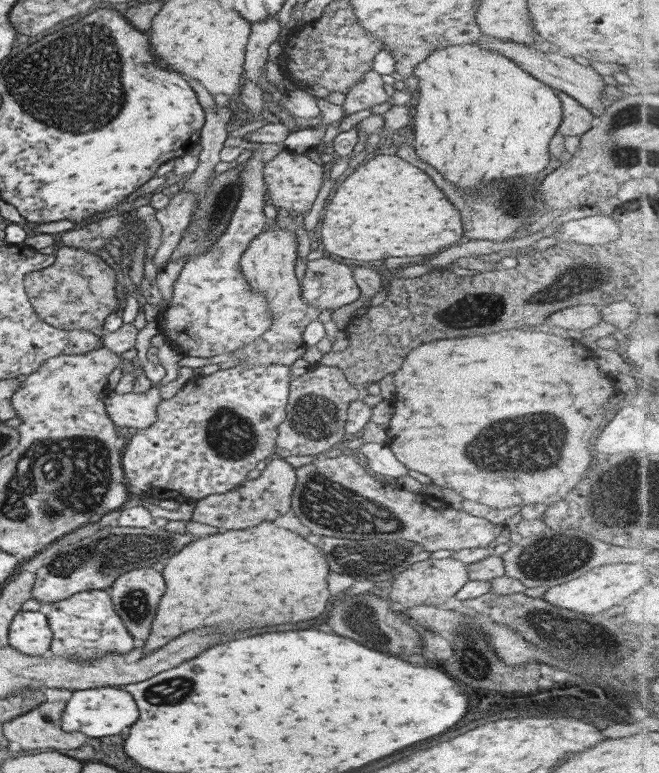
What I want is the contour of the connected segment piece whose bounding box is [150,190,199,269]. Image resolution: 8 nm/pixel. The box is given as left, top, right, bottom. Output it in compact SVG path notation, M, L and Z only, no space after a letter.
M177 191L169 196L168 204L159 210L155 209L153 216L161 226L160 244L150 257L153 266L163 267L169 260L169 255L181 238L182 232L189 224L192 211L198 203L197 193L193 191Z

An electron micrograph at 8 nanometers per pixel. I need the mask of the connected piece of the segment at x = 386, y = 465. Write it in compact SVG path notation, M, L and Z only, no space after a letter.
M366 442L358 446L355 454L365 458L366 466L371 473L384 474L395 479L407 474L407 468L393 456L386 444Z

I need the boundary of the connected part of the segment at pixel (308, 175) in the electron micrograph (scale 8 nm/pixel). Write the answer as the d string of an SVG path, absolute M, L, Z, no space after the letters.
M283 150L263 165L262 179L267 194L269 194L271 206L276 209L284 208L286 211L295 210L298 214L306 214L321 186L323 167L311 162L305 154Z

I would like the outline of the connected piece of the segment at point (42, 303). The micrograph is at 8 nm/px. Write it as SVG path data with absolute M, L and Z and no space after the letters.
M62 246L52 252L54 261L39 270L28 272L22 278L27 300L39 320L49 326L61 330L88 330L91 334L102 338L105 335L101 326L106 316L117 308L115 298L115 273L98 255L87 252L79 247Z

